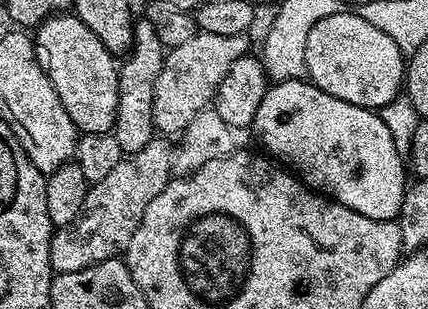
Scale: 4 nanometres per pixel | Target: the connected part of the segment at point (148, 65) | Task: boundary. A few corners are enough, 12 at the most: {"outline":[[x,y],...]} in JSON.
{"outline":[[135,20],[118,65],[112,130],[123,154],[156,136],[152,99],[167,52]]}

